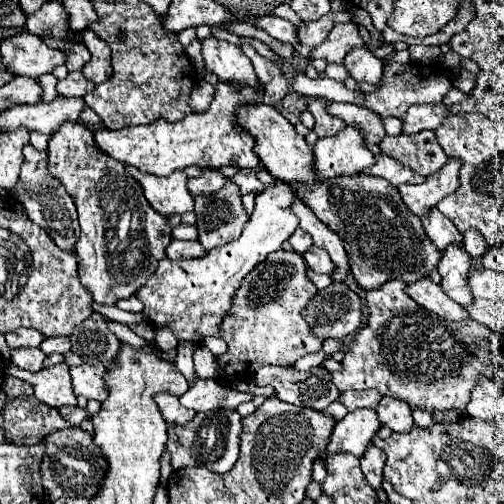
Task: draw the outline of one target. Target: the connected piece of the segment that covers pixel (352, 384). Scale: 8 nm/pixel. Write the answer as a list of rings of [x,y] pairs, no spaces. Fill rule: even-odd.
[[[388,281],[378,289],[370,289],[366,293],[368,305],[368,325],[356,333],[356,339],[350,343],[346,357],[342,361],[344,371],[332,373],[332,381],[338,391],[346,389],[378,389],[382,395],[390,395],[406,401],[412,409],[426,411],[446,411],[456,409],[462,411],[470,401],[470,391],[476,385],[480,375],[492,377],[492,361],[496,351],[502,353],[502,341],[488,327],[466,321],[466,323],[446,323],[438,315],[422,309],[410,295],[406,293],[408,285],[402,281]],[[394,319],[400,319],[400,327],[394,331],[390,325]]]

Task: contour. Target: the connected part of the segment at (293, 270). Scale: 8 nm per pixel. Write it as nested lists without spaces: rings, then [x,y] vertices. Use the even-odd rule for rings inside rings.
[[[280,249],[258,263],[236,289],[234,305],[220,325],[220,337],[226,341],[228,351],[216,357],[216,381],[234,389],[238,381],[250,381],[256,369],[266,363],[294,365],[304,355],[320,353],[324,345],[322,337],[314,337],[310,323],[302,317],[316,291],[316,285],[308,279],[308,265],[296,251]],[[228,365],[238,365],[238,369],[228,369]]]

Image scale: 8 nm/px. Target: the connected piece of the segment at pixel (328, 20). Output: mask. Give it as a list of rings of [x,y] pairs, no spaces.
[[[330,11],[316,21],[302,21],[302,25],[298,27],[298,39],[300,39],[300,43],[314,47],[328,37],[334,23],[342,23],[342,21],[350,21],[350,13]]]

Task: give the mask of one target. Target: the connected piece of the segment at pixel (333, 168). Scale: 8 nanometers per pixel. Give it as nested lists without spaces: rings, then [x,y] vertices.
[[[354,125],[344,127],[342,131],[338,131],[332,137],[318,139],[314,145],[314,155],[316,155],[316,171],[318,171],[320,179],[360,173],[360,171],[368,169],[370,165],[374,165],[374,153],[366,147],[366,139],[362,137],[362,133],[358,133],[358,129],[354,129]]]

